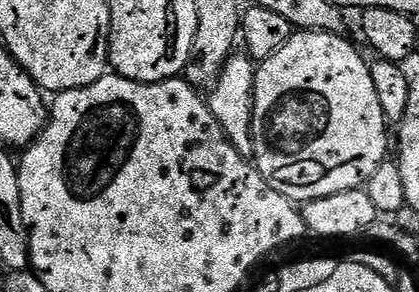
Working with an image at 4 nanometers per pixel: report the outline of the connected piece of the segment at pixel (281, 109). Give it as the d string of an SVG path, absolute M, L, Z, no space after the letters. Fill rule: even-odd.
M293 31L292 37L278 50L278 54L270 54L270 58L259 61L254 78L254 110L252 111L252 155L258 171L278 194L287 200L303 206L318 198L330 198L330 194L342 194L346 190L364 188L368 183L370 174L378 170L378 166L389 155L388 131L390 125L382 114L382 105L378 103L378 94L374 91L374 78L370 78L370 64L360 57L360 52L343 35L334 32L302 32Z

